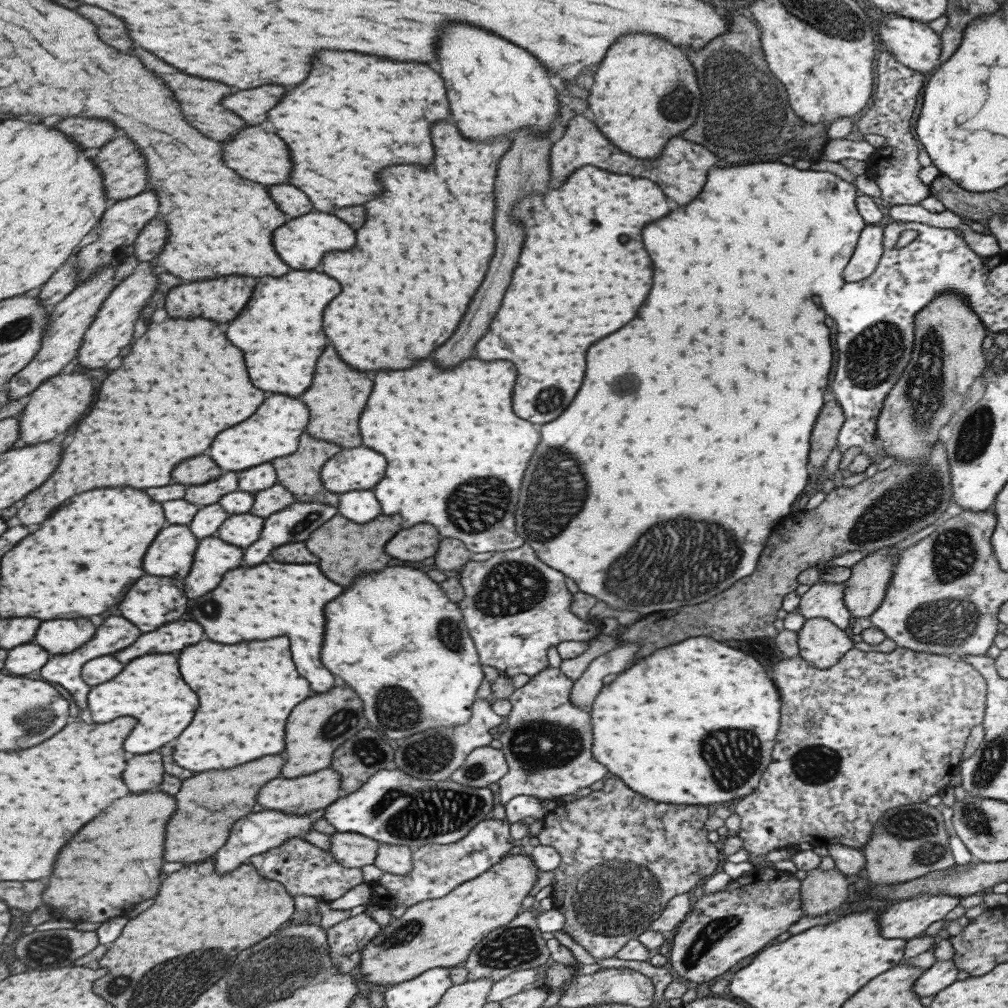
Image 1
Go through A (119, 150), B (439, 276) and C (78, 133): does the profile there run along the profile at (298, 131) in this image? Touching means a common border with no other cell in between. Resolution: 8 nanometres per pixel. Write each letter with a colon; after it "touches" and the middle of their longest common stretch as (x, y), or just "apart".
A: apart
B: touches (406, 163)
C: apart

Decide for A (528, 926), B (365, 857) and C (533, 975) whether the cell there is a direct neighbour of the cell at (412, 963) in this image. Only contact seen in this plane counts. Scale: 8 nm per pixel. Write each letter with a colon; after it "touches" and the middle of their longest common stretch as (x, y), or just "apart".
A: touches (490, 931)
B: apart
C: apart

